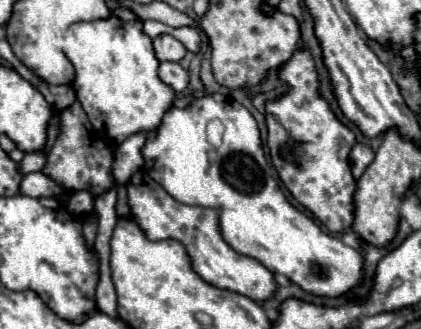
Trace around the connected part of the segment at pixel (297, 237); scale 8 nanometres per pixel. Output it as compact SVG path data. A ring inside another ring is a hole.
M214 93L214 95L204 95L202 99L194 99L190 107L186 109L178 109L178 107L172 107L166 111L164 119L162 119L162 125L158 127L156 133L152 133L148 139L146 139L146 145L144 145L144 159L146 159L146 173L156 181L160 183L176 201L180 203L188 203L188 205L200 205L200 207L216 207L222 211L222 221L220 221L220 227L222 227L222 235L224 235L224 241L234 249L238 251L240 255L246 255L246 257L252 257L256 261L260 261L266 269L270 269L272 273L282 273L286 275L292 283L300 285L304 291L312 293L312 295L318 295L318 297L340 297L344 293L348 293L352 287L356 287L358 283L362 283L364 279L364 255L352 247L346 247L340 239L332 237L332 235L326 235L320 231L320 227L308 219L304 213L296 211L284 197L284 193L280 191L280 185L278 181L274 179L274 171L272 167L268 165L266 157L264 157L264 149L262 149L262 141L260 141L260 131L258 131L258 125L254 121L254 117L250 115L250 111L240 105L238 101L234 101L232 97L228 95L220 95L220 93Z

